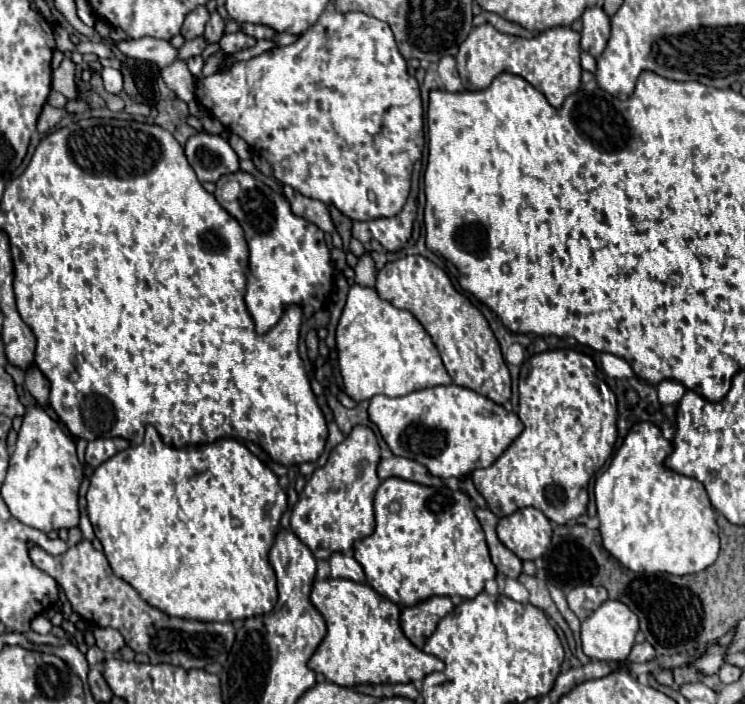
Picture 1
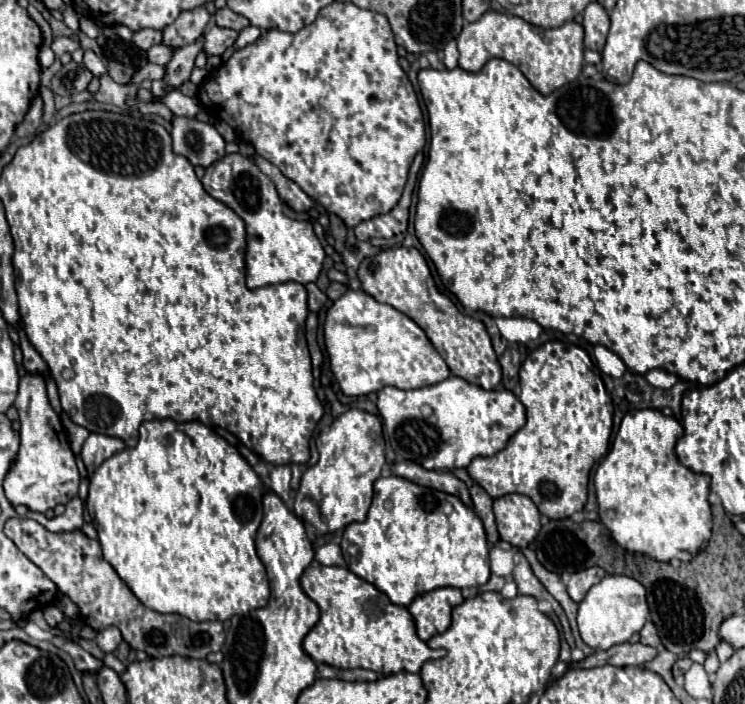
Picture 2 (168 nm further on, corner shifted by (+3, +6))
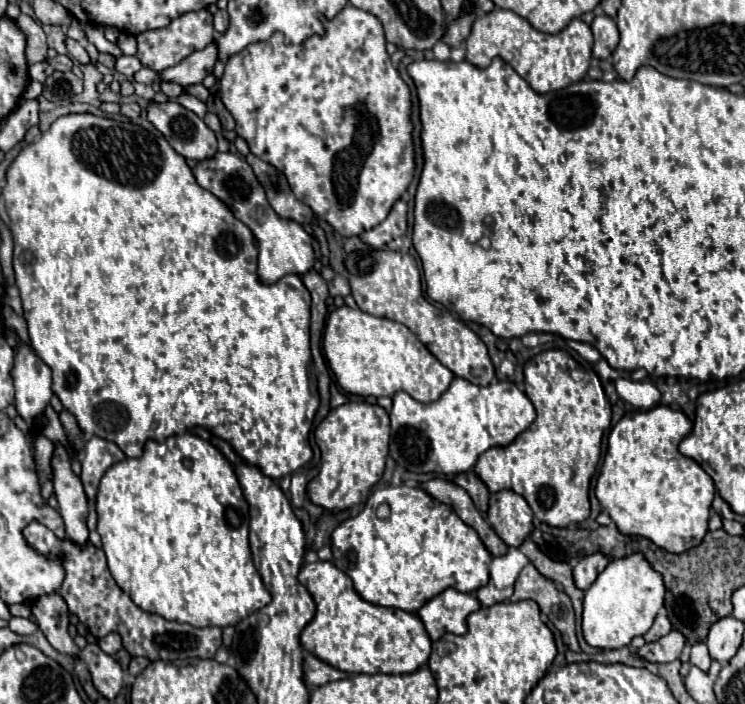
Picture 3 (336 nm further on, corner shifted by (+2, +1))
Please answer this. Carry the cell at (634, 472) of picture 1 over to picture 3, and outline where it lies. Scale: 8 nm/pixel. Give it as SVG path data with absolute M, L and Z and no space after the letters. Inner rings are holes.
M662 404L626 414L608 436L608 450L596 482L596 498L622 534L648 538L672 554L684 554L702 544L714 498L712 478L678 452L678 444L690 432L692 422L680 410Z

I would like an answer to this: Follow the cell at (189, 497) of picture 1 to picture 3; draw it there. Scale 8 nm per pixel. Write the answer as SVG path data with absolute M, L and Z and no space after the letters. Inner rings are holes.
M182 434L182 436L170 436L164 442L148 440L144 446L142 456L138 458L126 458L122 462L116 462L106 470L106 474L100 480L98 494L96 494L96 512L98 512L98 534L102 536L102 550L108 558L108 568L118 582L118 586L132 596L132 602L140 606L146 612L160 614L166 620L174 622L186 622L198 628L204 626L234 626L248 614L264 608L270 602L270 592L266 590L258 570L254 568L252 554L250 554L250 544L248 544L248 524L250 524L250 506L244 498L244 492L240 488L238 476L234 472L234 466L224 458L224 454L212 446L210 442L202 440L196 434Z

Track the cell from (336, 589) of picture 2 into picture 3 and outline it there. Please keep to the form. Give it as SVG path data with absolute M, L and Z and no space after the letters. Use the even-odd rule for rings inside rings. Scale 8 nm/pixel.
M332 562L304 564L298 580L316 602L316 616L302 630L300 642L322 662L348 674L410 674L428 662L432 642L416 614L366 602Z

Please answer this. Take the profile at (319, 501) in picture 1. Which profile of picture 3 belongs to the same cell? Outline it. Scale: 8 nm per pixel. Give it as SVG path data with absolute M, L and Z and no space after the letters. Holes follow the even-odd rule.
M348 402L322 420L314 438L322 452L322 464L318 476L306 488L310 502L332 514L340 514L364 502L384 472L390 438L388 412L378 404Z

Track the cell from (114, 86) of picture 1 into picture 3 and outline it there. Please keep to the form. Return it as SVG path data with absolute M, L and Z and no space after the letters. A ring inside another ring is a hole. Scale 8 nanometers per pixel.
M66 40L66 46L68 46L68 52L70 52L70 56L74 58L74 60L78 60L80 64L90 64L90 56L88 56L88 52L76 42L76 40Z

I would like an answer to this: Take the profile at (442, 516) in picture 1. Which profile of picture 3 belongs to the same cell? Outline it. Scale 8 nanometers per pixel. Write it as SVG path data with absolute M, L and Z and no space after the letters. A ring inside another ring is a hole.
M384 486L374 490L364 508L354 516L344 520L332 534L332 552L334 564L352 578L356 592L378 606L400 608L404 612L418 612L424 602L444 592L446 588L456 588L458 592L476 592L478 588L488 584L488 568L492 562L490 552L482 544L480 536L474 528L464 524L452 507L434 500L422 488L412 486ZM380 504L390 506L388 518L378 518L376 508Z

